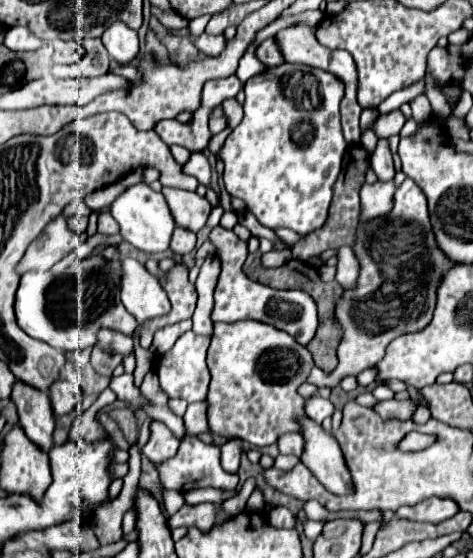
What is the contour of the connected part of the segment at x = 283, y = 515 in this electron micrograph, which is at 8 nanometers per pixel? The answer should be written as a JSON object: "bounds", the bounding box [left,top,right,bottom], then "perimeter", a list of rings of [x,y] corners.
{"bounds":[265,506,295,529],"perimeter":[[[283,506],[276,507],[265,513],[268,522],[275,528],[291,529],[295,527],[295,517]]]}

